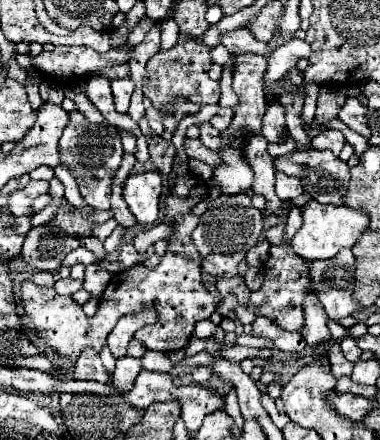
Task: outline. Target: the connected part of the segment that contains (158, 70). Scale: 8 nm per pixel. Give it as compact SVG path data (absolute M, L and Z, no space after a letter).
M183 41L177 43L173 49L169 51L159 51L155 53L149 61L147 61L147 71L143 77L143 95L147 99L151 99L151 103L161 111L167 113L169 119L173 119L173 123L163 123L167 131L175 133L179 127L179 121L173 117L173 111L169 105L173 103L173 99L183 97L191 103L199 103L199 105L207 105L207 103L219 103L219 83L211 81L207 71L211 67L211 57L209 57L209 47L201 45L201 41Z

